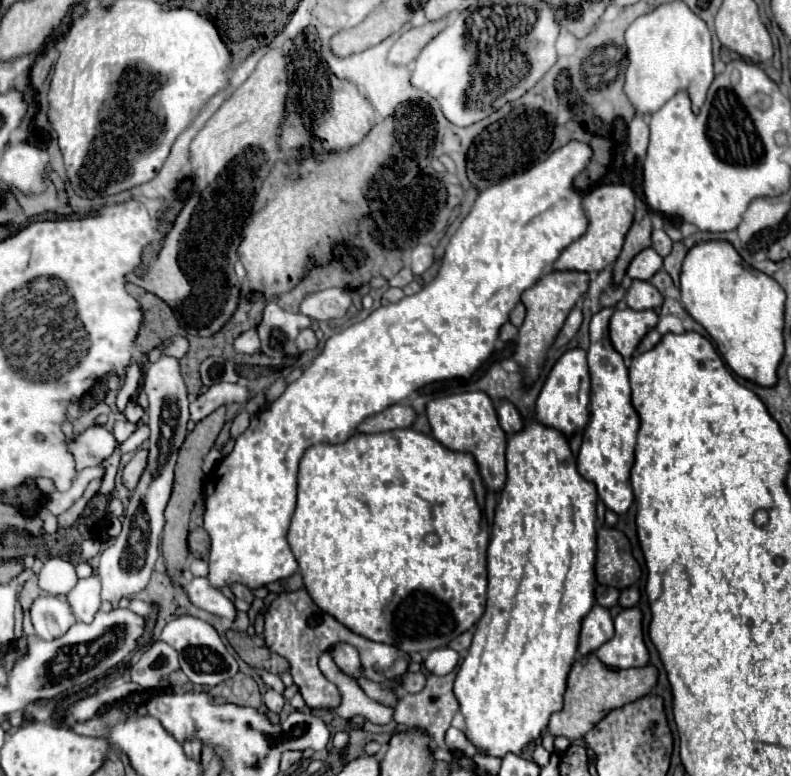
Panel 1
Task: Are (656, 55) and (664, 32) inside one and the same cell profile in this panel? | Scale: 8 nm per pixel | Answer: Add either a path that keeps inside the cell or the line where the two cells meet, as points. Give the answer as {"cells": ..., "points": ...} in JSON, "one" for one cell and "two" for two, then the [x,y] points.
{"cells":"one","points":[[657,44]]}

